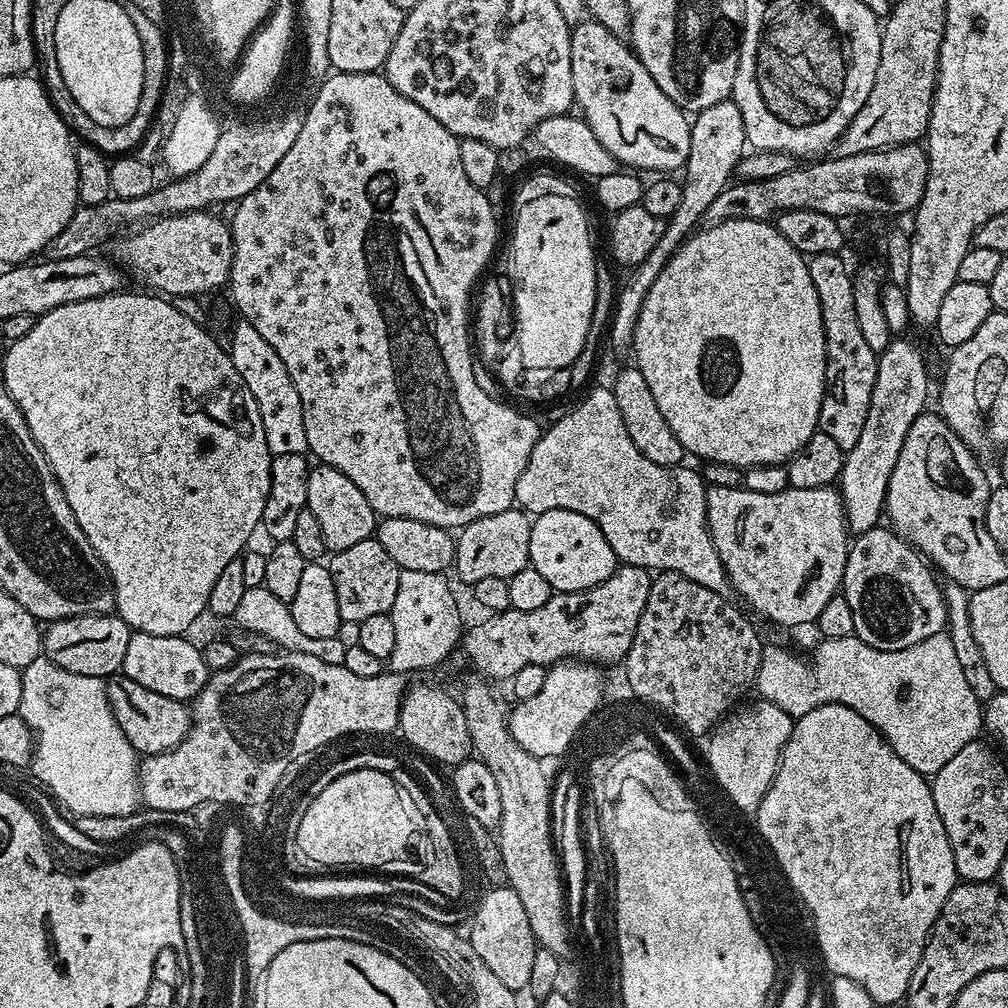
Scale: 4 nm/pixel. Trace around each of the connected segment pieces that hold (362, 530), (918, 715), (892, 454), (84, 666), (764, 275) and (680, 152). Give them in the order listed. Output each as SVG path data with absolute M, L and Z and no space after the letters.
M320 464L313 467L308 474L308 507L318 518L318 527L322 529L324 547L335 554L347 550L363 540L373 539L378 517L370 502L366 502L366 494L342 474L342 470L334 470L330 466Z
M947 631L922 638L922 642L906 646L906 650L885 652L862 642L854 634L846 638L821 639L819 643L812 656L812 664L807 664L802 657L784 648L765 647L760 653L760 665L754 681L755 691L760 691L759 699L776 704L793 718L810 714L810 710L823 704L850 706L850 710L862 714L870 726L884 735L884 741L892 747L894 754L898 754L898 758L902 758L902 762L921 772L925 778L934 777L962 747L980 736L982 705L978 698L974 698L974 690L970 690L966 674L962 674L962 666L954 654L954 642L950 642Z
M894 338L878 356L878 379L874 382L872 405L858 443L845 455L840 471L838 491L844 497L848 526L859 534L877 527L885 515L884 499L888 497L890 474L898 466L902 442L910 434L910 426L925 411L928 400L928 364L920 357L920 348L912 340Z
M115 614L53 620L43 629L42 652L62 670L70 670L70 674L107 678L117 675L123 669L126 646L130 646L132 633L133 629Z
M727 220L692 232L670 258L670 262L666 262L662 274L654 278L654 286L650 286L636 319L632 350L634 367L642 374L642 378L646 378L646 383L654 393L654 402L658 402L658 410L662 410L662 418L666 418L678 442L682 442L685 453L692 455L693 452L701 456L701 461L726 463L741 470L767 464L787 465L793 454L802 450L802 446L806 446L806 442L810 442L818 430L826 386L826 338L822 326L822 306L818 306L818 290L814 290L804 253L782 238L775 223L767 220Z
M588 18L579 24L575 25L571 29L571 46L570 46L570 58L571 58L571 82L574 86L574 96L573 99L582 108L580 110L583 119L586 120L587 124L593 130L594 134L597 135L598 140L602 142L602 146L606 147L608 153L613 154L616 158L617 163L624 165L632 170L637 170L643 172L642 170L652 170L656 173L654 174L668 174L670 170L679 171L685 161L689 158L690 152L690 128L691 123L687 113L683 109L679 108L674 101L663 94L661 87L654 82L654 78L650 76L650 72L646 70L646 66L641 60L636 56L635 52L632 51L631 47L625 43L625 41L616 35L610 34L608 30L600 23L595 20Z

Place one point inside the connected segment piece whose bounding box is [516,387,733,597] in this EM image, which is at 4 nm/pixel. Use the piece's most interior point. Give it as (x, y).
(654, 517)

